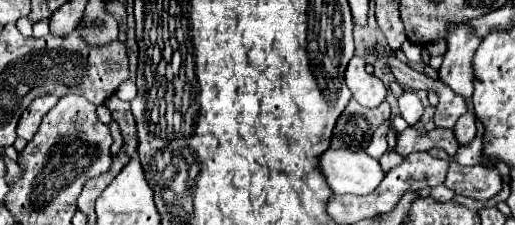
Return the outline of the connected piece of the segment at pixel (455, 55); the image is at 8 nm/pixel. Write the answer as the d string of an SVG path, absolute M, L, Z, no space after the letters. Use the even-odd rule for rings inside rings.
M449 23L445 37L447 53L439 69L439 77L455 93L471 99L473 95L473 55L481 45L481 37L475 33L471 23Z

